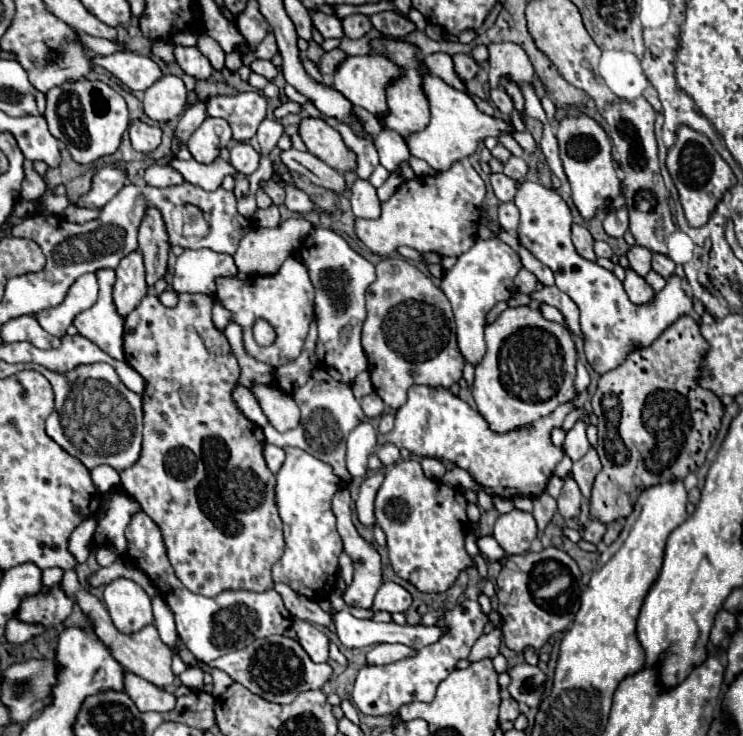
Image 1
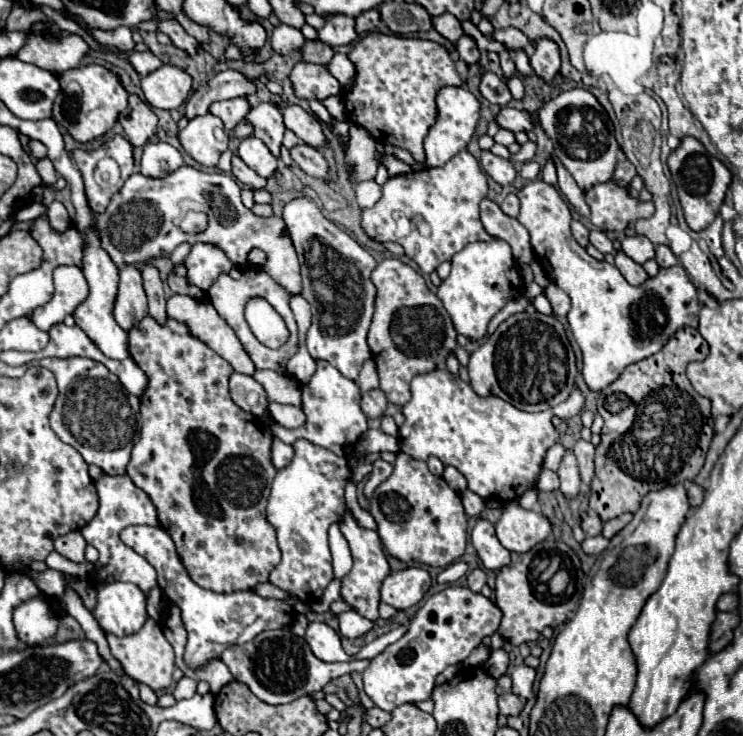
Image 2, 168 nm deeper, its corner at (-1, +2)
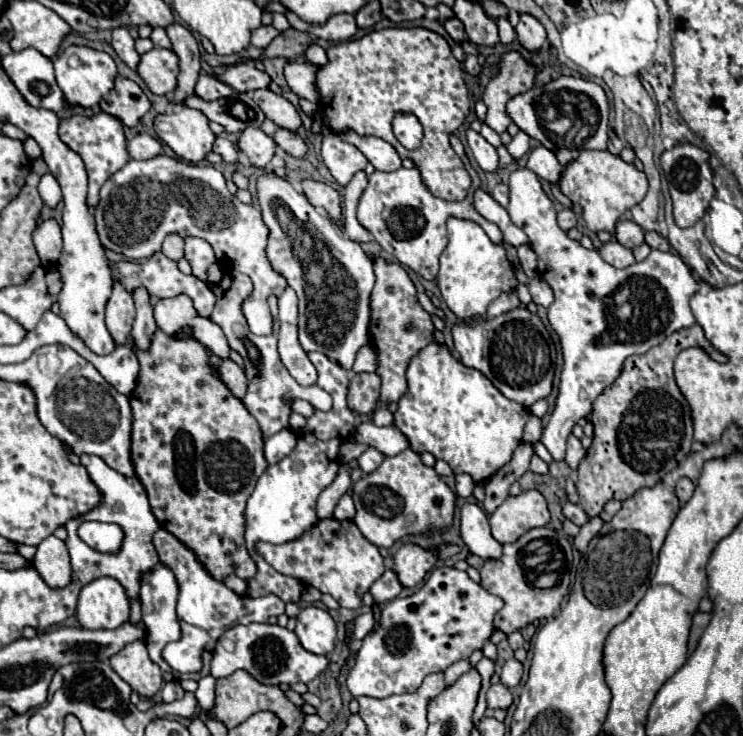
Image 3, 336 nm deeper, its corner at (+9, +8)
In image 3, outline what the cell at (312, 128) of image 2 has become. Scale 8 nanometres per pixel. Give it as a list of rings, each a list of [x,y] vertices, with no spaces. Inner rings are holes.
[[[269,88],[253,92],[253,100],[259,104],[259,108],[265,112],[269,120],[273,120],[277,126],[287,130],[299,130],[301,128],[301,116],[297,108],[285,100],[281,94],[273,94]]]

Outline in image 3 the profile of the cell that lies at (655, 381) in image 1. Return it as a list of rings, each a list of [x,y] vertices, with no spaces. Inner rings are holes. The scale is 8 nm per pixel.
[[[693,324],[673,332],[649,352],[629,356],[619,378],[595,398],[591,412],[591,422],[595,426],[593,444],[577,468],[577,492],[581,496],[581,508],[591,518],[603,510],[605,502],[623,502],[637,490],[655,486],[691,454],[691,408],[673,376],[673,362],[685,348],[701,348],[713,360],[727,362],[727,356],[709,344],[703,328]]]

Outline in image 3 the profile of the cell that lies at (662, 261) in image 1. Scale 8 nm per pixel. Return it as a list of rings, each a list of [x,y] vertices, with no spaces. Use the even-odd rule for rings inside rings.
[[[645,232],[645,242],[647,242],[653,250],[661,250],[661,252],[669,252],[669,250],[671,250],[669,242],[667,242],[663,236],[659,236],[657,232]]]

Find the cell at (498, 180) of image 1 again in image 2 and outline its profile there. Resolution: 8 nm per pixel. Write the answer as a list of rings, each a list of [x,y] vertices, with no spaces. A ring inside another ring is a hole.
[[[483,150],[481,152],[481,166],[483,170],[501,186],[507,186],[507,184],[513,184],[517,172],[515,172],[515,166],[511,160],[505,160],[505,158],[499,158],[495,156],[493,152],[489,150]]]

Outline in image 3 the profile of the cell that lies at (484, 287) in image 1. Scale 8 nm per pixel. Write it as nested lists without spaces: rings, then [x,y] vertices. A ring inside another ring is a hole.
[[[459,218],[447,220],[447,238],[449,244],[443,250],[439,260],[441,262],[437,274],[439,292],[447,308],[459,320],[483,316],[487,312],[487,306],[495,298],[499,298],[503,292],[509,292],[517,286],[517,278],[511,262],[507,260],[505,248],[501,244],[493,244],[475,222],[459,220]]]

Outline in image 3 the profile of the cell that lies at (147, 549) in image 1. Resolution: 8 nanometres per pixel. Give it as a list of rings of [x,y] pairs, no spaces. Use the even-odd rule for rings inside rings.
[[[159,528],[153,538],[151,538],[159,562],[167,566],[179,584],[179,598],[177,598],[177,616],[181,622],[181,638],[173,644],[167,644],[163,648],[163,658],[167,664],[177,670],[177,672],[199,672],[201,670],[201,654],[211,652],[213,646],[217,644],[219,636],[235,626],[235,624],[251,624],[251,622],[267,622],[269,616],[281,616],[285,612],[285,602],[275,596],[267,594],[261,598],[251,598],[251,596],[239,596],[231,588],[227,588],[223,582],[213,580],[209,572],[199,564],[195,554],[185,548],[171,532],[165,528]]]

